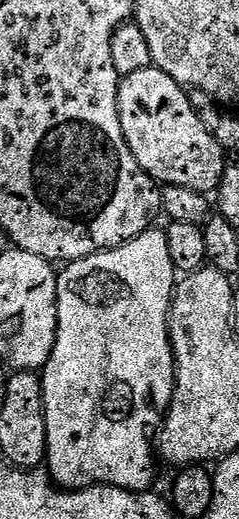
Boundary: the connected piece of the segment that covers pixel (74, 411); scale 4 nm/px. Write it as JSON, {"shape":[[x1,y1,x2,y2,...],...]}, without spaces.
{"shape":[[149,228,144,233,138,235,134,240,122,244,113,250,101,250,98,254,91,254,85,258,80,258,76,262,69,262,56,275,56,303,58,304,58,328,56,329,56,339,54,348,50,352,50,360,45,364,42,371,42,385,44,387,44,415,46,416,46,444,48,445,48,456,46,459,46,470,50,475,51,481,57,487,65,491,83,490,86,486,117,486,123,490,135,490,144,492,149,489,152,482,152,454,154,458,154,435,162,422,162,415,167,411,169,404,172,402,172,388,176,385,176,364,172,357,172,340,168,336,168,310,172,306,172,292,176,289,178,281,178,271,176,265,170,260,170,248,166,245,166,236,164,230,158,228]]}

